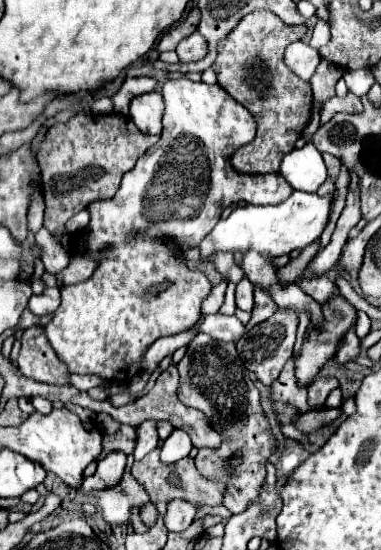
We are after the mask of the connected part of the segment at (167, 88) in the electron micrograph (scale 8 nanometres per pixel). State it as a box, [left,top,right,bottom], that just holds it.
[46,79,292,383]

